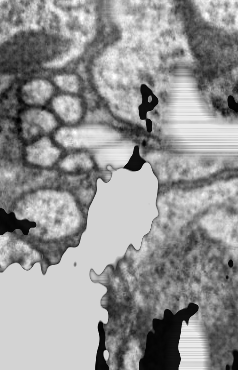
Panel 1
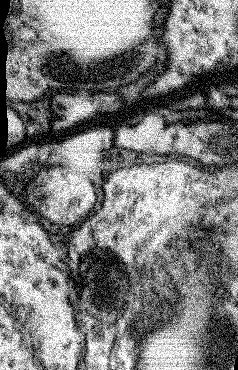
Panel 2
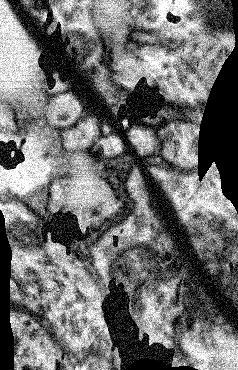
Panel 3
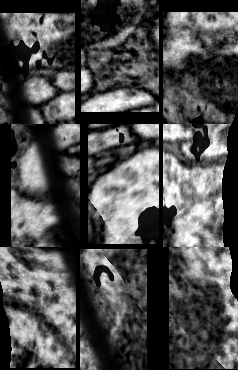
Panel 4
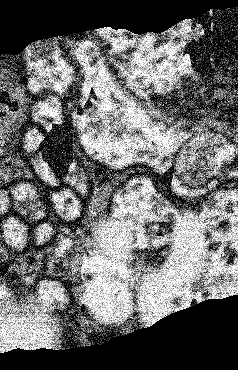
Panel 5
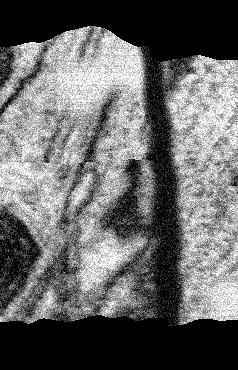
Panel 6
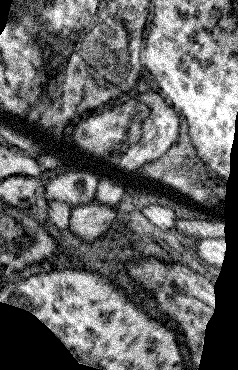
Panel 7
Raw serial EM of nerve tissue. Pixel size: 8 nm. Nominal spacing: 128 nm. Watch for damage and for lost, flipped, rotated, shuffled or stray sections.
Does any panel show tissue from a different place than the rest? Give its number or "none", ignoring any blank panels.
6

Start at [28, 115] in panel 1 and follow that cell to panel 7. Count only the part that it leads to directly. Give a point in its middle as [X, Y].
[109, 190]

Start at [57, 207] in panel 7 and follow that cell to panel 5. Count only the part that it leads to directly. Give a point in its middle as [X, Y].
[2, 202]

